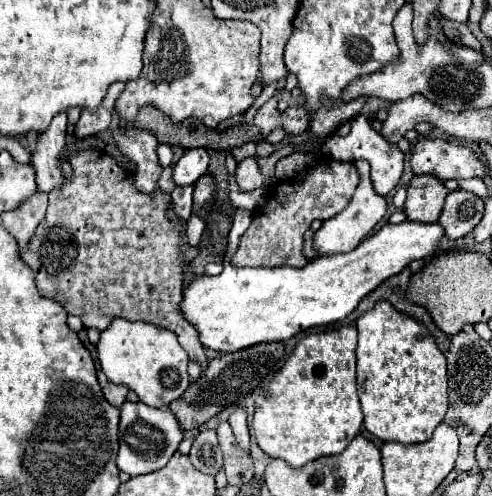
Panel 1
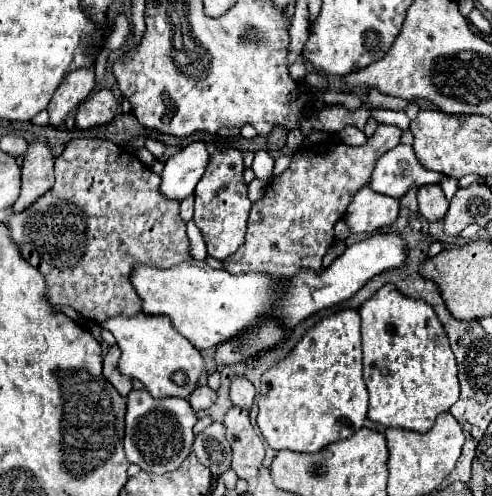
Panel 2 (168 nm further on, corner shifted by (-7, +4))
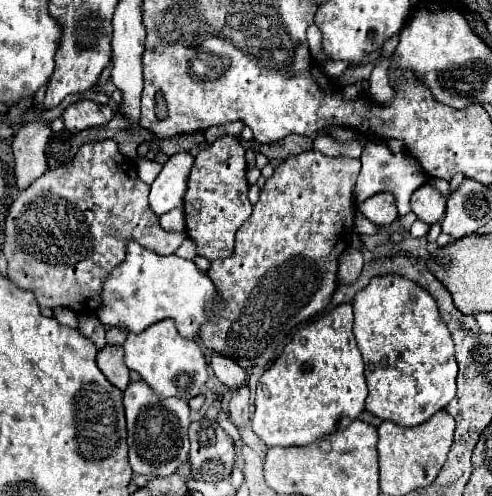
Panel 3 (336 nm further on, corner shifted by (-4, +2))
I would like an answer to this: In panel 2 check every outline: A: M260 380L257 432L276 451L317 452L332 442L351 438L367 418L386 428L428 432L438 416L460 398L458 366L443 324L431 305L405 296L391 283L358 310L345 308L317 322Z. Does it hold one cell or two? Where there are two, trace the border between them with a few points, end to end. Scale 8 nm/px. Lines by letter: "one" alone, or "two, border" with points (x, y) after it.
A: two, border (358, 310), (360, 317), (361, 370), (368, 394), (368, 417)

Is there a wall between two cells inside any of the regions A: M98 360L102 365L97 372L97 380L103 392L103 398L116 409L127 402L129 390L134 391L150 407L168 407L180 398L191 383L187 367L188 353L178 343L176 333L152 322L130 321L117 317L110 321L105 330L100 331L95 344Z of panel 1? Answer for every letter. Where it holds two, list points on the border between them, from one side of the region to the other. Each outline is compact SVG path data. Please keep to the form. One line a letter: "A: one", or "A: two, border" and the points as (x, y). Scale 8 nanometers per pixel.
A: two, border (102, 371), (110, 381), (125, 385), (129, 389)

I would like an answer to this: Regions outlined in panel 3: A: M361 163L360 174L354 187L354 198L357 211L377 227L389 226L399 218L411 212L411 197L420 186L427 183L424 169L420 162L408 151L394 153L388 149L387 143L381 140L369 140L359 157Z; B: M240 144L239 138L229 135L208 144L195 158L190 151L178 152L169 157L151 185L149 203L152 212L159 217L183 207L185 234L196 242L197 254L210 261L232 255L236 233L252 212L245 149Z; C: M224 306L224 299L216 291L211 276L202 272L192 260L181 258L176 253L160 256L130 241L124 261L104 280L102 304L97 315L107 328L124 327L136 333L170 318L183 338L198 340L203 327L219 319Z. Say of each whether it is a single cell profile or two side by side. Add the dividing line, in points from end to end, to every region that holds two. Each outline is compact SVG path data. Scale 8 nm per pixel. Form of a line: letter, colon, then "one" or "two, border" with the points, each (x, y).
A: two, border (357, 204), (370, 195), (384, 191), (387, 191), (392, 196), (396, 204)
B: two, border (195, 158), (187, 177), (183, 207)
C: one

